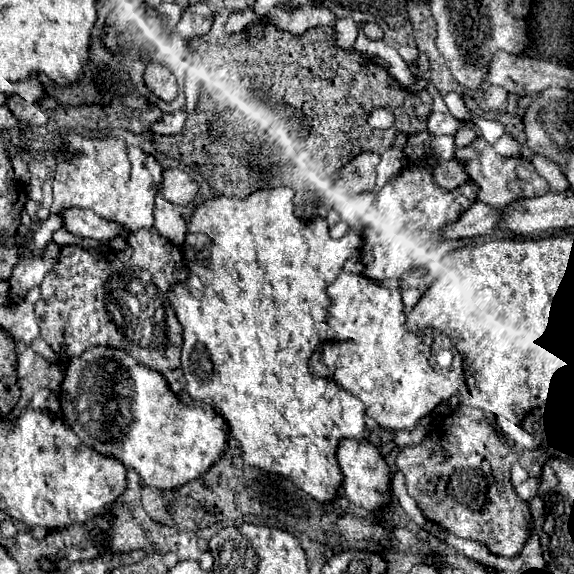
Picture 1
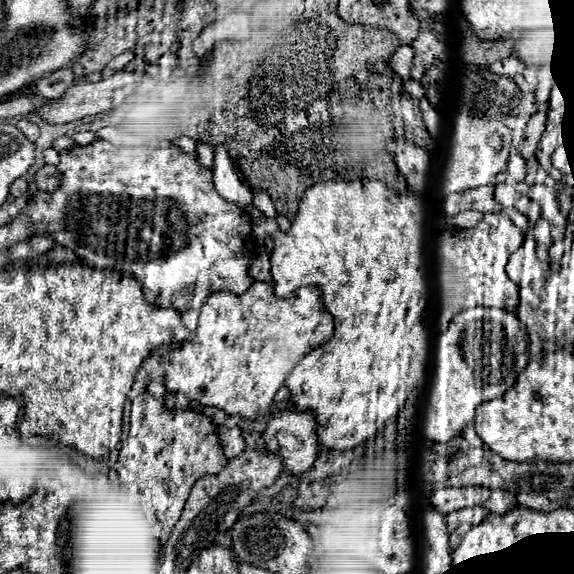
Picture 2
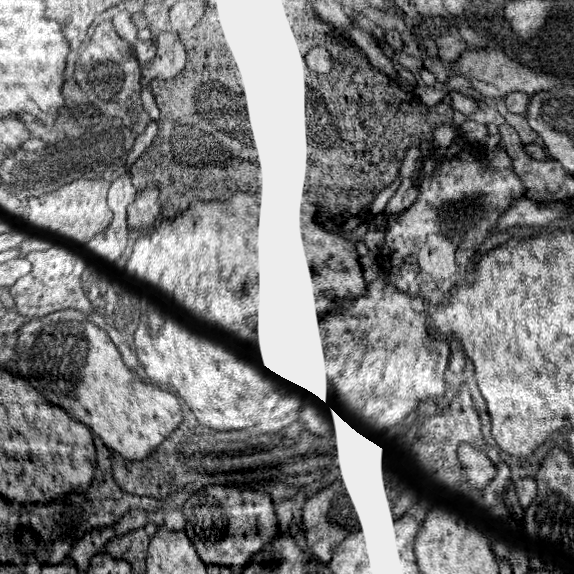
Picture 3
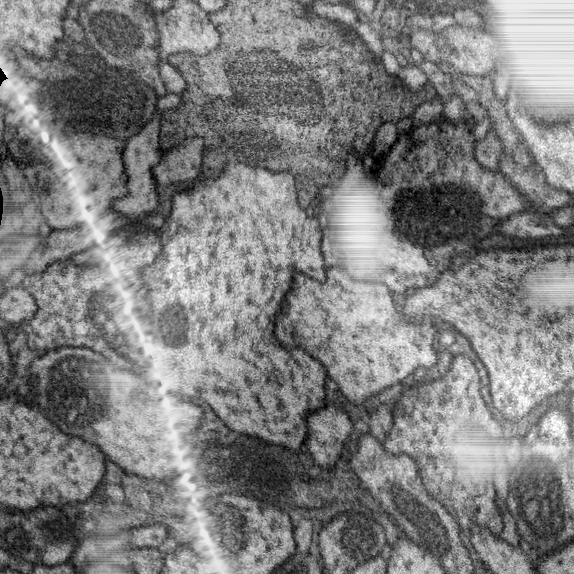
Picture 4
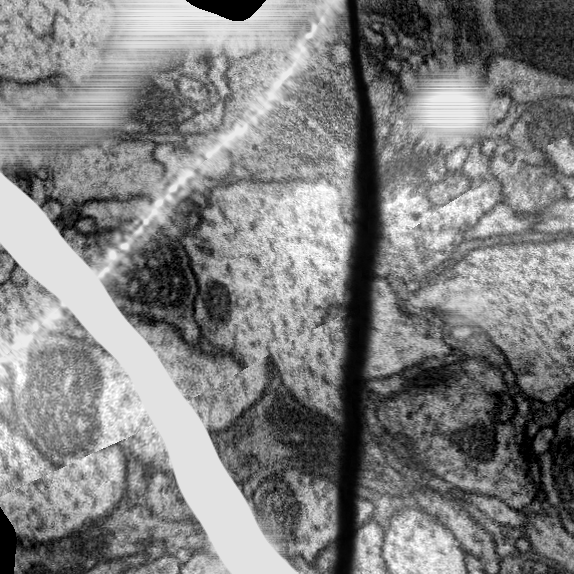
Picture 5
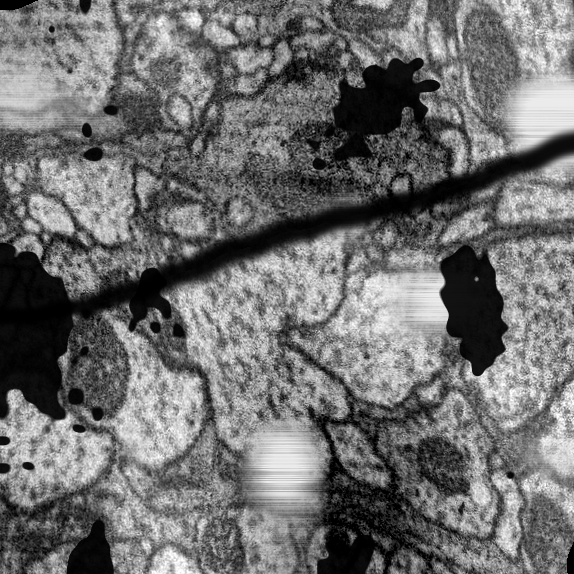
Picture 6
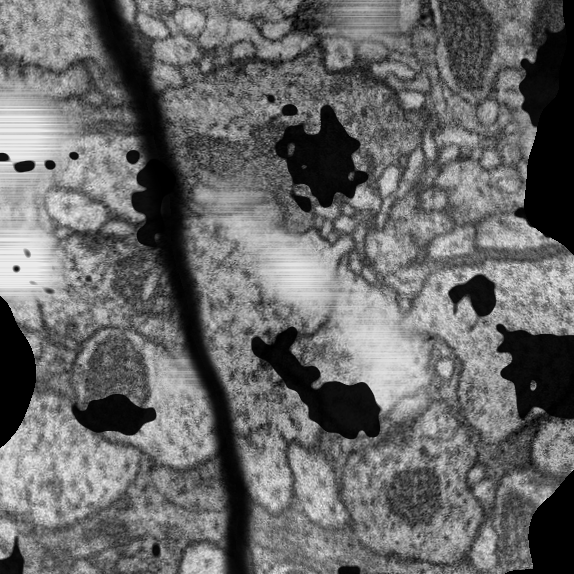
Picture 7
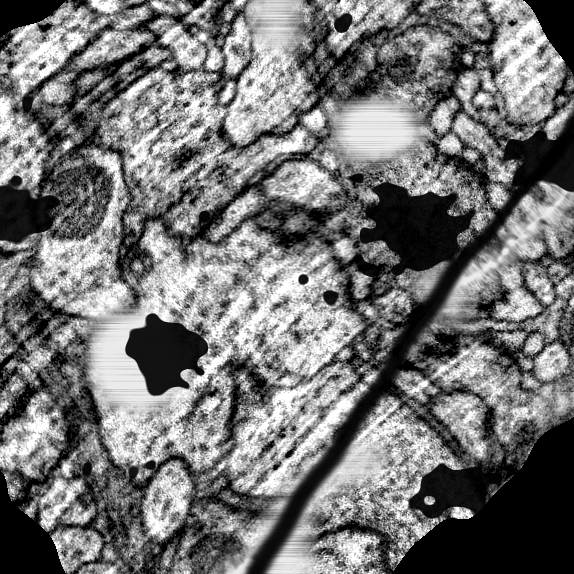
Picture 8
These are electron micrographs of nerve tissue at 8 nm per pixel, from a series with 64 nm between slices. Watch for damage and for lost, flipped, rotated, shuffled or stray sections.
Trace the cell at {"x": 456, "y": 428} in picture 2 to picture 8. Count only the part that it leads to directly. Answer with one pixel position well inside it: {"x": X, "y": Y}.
{"x": 81, "y": 212}

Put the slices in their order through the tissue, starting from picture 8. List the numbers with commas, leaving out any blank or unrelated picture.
8, 6, 7, 1, 5, 3, 4, 2

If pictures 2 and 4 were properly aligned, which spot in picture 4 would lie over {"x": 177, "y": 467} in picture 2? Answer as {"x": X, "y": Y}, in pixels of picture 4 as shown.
{"x": 431, "y": 442}

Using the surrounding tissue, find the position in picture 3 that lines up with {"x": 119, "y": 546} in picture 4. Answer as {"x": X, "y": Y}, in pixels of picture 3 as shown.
{"x": 115, "y": 532}

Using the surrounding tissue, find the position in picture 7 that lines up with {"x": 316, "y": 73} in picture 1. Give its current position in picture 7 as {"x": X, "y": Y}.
{"x": 313, "y": 94}

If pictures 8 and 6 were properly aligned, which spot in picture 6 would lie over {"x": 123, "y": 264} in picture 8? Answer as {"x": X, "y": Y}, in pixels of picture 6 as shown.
{"x": 171, "y": 356}

